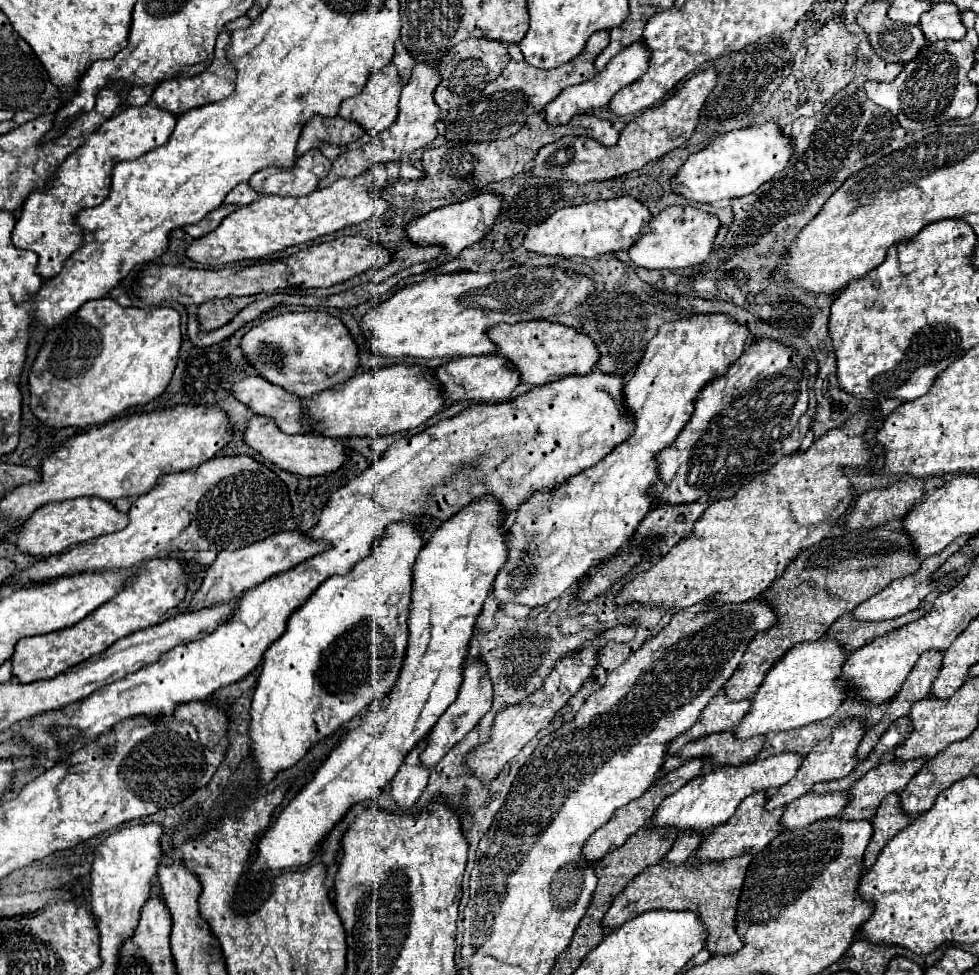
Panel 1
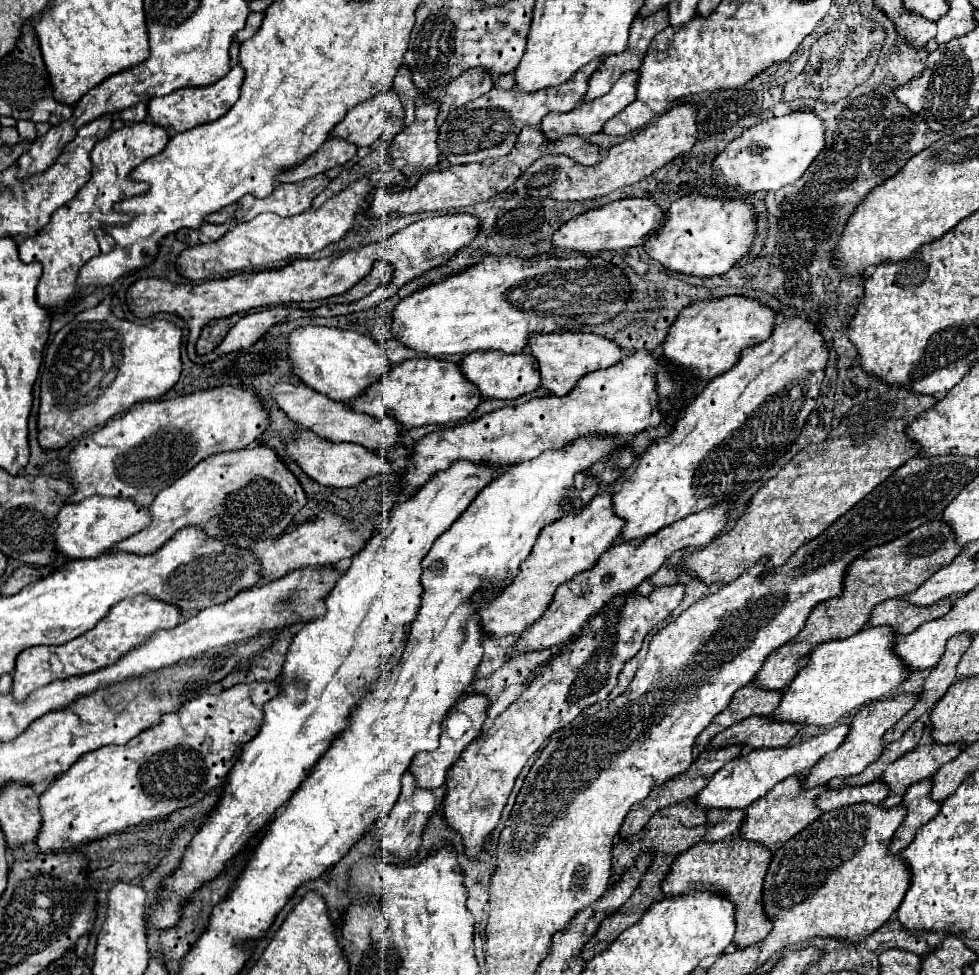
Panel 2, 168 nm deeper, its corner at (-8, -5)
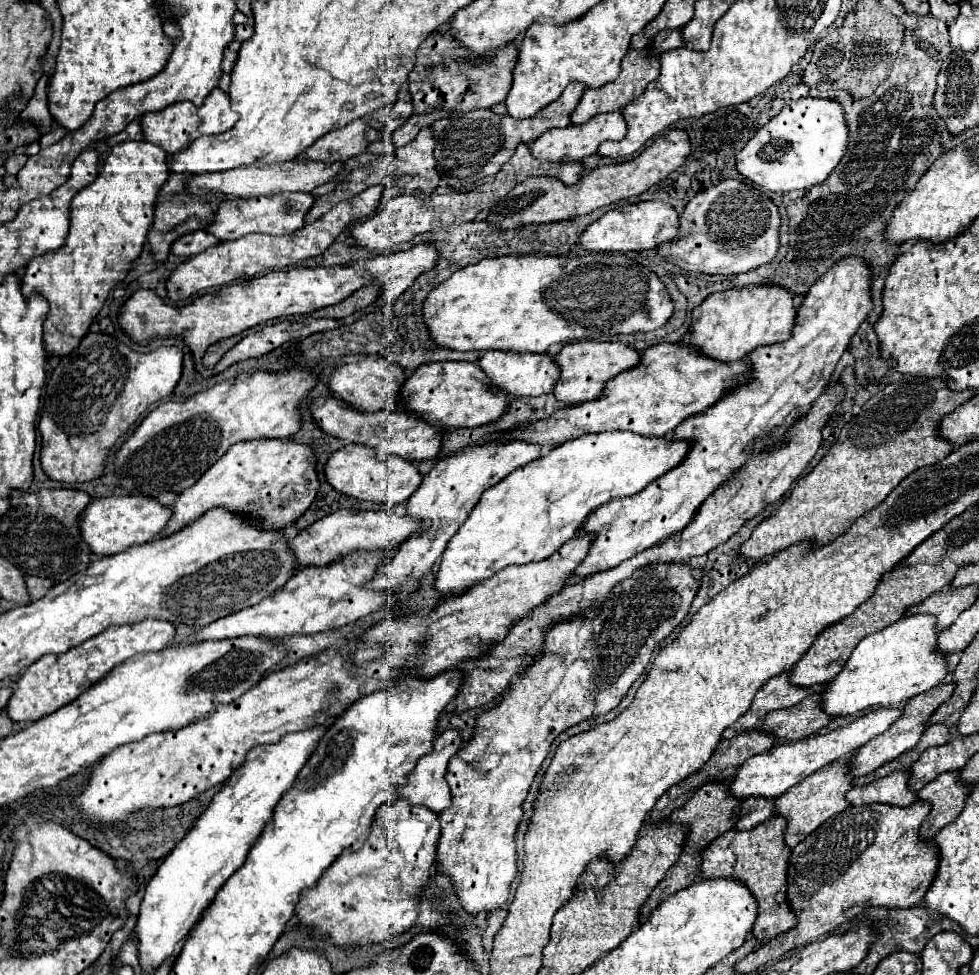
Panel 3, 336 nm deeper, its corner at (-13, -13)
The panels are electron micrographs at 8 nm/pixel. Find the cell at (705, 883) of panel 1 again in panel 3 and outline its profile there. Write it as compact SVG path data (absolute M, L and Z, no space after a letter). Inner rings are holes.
M771 817L749 831L727 831L725 835L719 835L713 843L709 843L701 861L703 879L737 879L751 891L759 905L759 915L753 923L751 933L759 941L775 939L795 925L795 915L791 913L785 895L789 847L785 845L783 831L783 817Z

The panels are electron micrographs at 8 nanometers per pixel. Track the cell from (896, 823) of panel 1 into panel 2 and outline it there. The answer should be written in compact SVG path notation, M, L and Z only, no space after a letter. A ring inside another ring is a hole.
M924 779L924 781L914 783L906 791L902 803L908 809L908 815L902 821L902 825L898 827L898 831L896 831L894 839L892 839L892 845L890 845L890 851L892 853L904 851L914 841L916 831L922 825L926 825L934 815L938 815L942 803L940 801L934 801L930 797L930 789L932 789L932 779Z

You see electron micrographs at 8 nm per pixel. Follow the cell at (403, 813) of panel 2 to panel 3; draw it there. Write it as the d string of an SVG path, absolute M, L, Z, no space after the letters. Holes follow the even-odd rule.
M405 799L393 801L387 809L383 805L373 819L371 833L363 847L355 853L341 855L341 859L325 871L317 887L301 893L301 901L297 905L299 925L317 927L317 933L327 935L335 945L367 945L395 939L417 919L417 895L431 877L439 835L439 821L433 811L413 807L411 803L405 803Z

